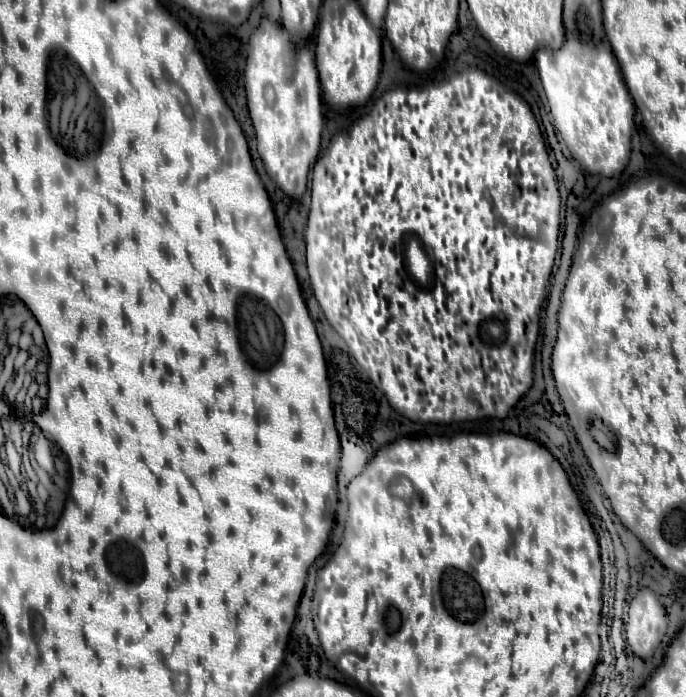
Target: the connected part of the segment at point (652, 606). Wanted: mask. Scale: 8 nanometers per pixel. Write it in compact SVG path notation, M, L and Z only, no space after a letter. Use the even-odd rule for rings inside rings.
M649 588L637 590L629 602L629 620L625 628L629 648L643 660L649 660L663 640L665 630L667 612L659 596Z

